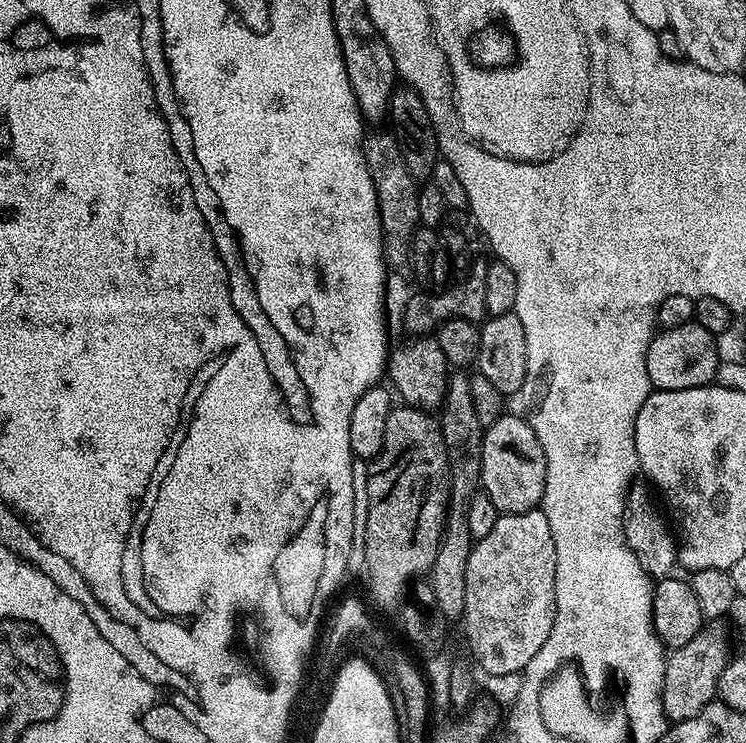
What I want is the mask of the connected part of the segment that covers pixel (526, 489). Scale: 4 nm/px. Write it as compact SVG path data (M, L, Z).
M505 414L485 427L480 447L480 488L502 514L541 507L546 490L546 454L542 454L542 442L523 415Z

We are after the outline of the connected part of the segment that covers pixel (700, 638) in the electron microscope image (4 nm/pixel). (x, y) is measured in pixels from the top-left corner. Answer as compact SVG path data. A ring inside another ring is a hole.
M704 626L690 642L671 649L664 662L664 689L662 690L663 715L669 721L679 722L694 718L709 703L717 699L718 678L728 665L728 632L720 626Z

